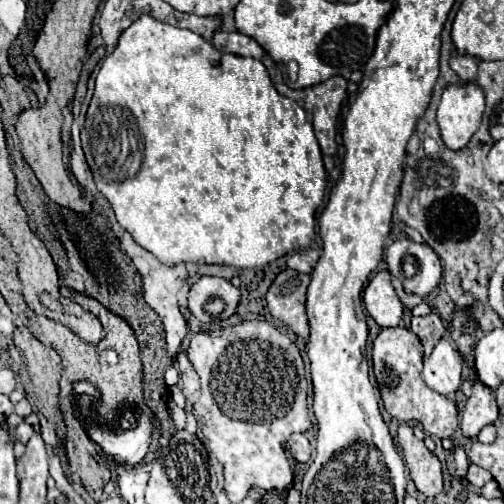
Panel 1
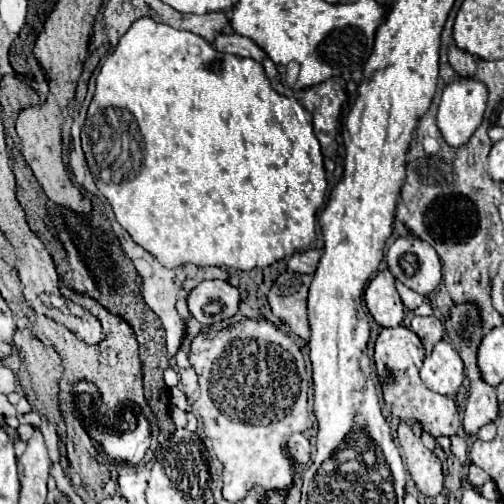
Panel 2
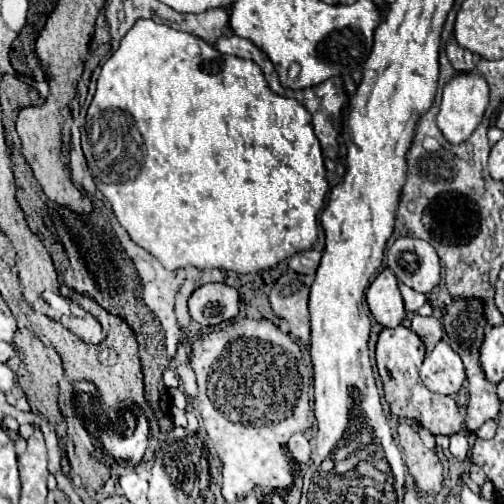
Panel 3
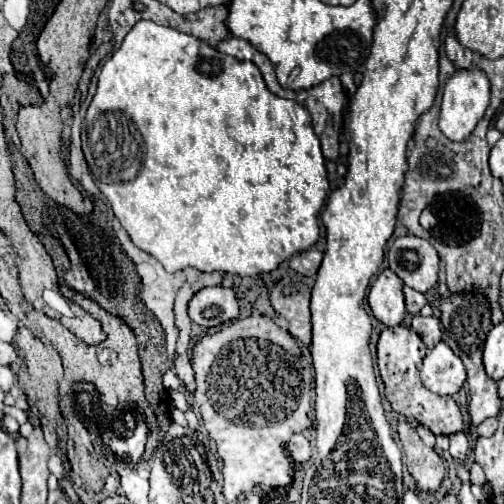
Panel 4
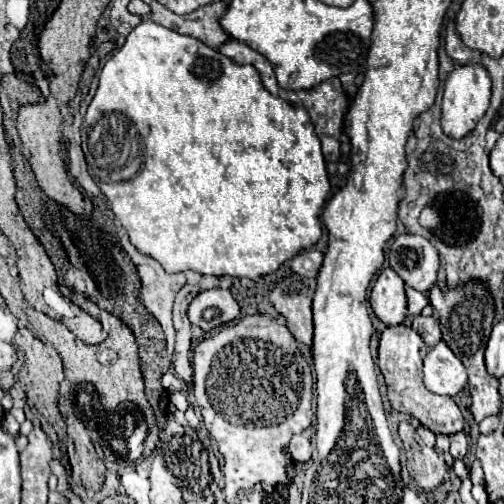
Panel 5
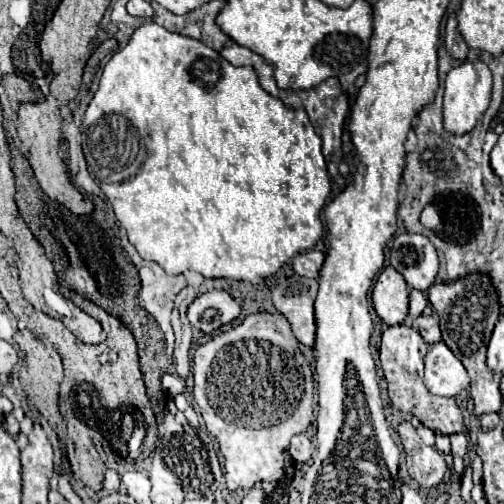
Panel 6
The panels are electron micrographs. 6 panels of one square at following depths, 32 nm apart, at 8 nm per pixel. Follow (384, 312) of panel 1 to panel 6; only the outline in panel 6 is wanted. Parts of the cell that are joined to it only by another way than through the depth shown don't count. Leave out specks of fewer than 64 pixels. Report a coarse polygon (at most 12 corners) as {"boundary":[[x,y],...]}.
{"boundary":[[392,266],[372,290],[376,314],[390,326],[408,316],[410,290]]}

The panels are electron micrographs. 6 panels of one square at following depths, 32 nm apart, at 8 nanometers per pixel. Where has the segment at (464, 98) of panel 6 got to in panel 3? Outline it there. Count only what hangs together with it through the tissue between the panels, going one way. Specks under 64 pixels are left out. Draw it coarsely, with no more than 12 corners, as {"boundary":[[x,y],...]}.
{"boundary":[[476,70],[444,86],[438,128],[448,142],[470,138],[490,98]]}

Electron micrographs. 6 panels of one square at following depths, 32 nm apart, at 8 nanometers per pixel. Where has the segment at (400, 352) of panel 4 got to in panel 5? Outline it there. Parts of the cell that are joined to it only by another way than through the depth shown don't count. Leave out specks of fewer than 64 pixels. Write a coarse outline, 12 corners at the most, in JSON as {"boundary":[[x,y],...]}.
{"boundary":[[404,324],[380,336],[378,366],[394,410],[434,434],[462,430],[452,398],[422,382],[428,346]]}

